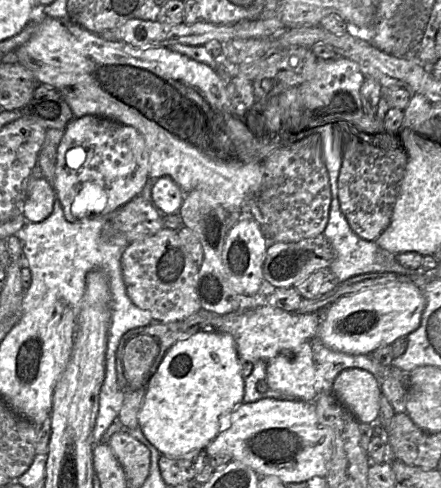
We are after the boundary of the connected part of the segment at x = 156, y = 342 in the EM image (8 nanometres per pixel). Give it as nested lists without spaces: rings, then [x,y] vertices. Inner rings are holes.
[[[201,308],[193,315],[182,320],[167,323],[152,321],[146,327],[128,331],[123,336],[117,361],[118,385],[125,393],[125,396],[137,390],[147,390],[150,380],[169,349],[177,341],[187,339],[200,330],[216,331],[213,326],[213,320],[216,320],[217,316],[221,315],[223,314],[216,314]]]

